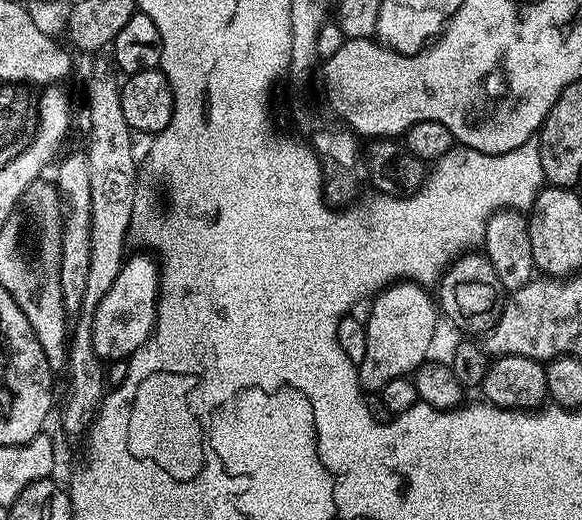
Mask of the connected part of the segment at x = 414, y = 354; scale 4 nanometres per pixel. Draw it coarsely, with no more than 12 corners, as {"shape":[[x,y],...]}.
{"shape":[[391,283],[371,299],[365,391],[429,361],[438,306],[425,287]]}

